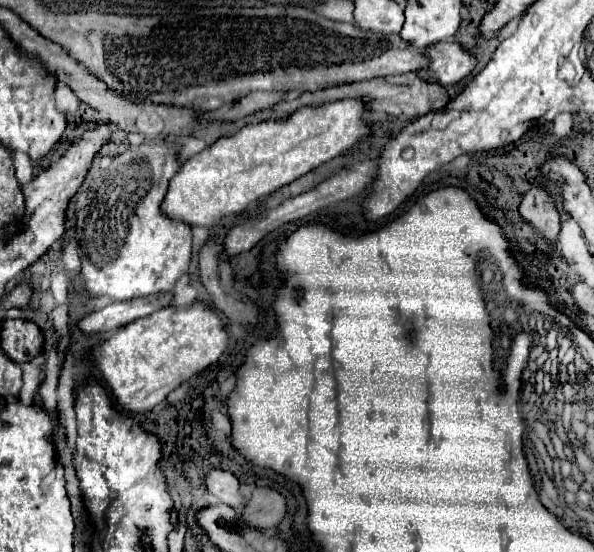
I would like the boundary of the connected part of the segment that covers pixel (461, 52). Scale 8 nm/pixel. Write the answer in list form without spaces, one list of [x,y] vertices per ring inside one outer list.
[[[457,42],[433,44],[425,50],[425,54],[431,58],[431,64],[425,72],[421,72],[421,76],[443,86],[459,84],[477,64],[477,56]]]

